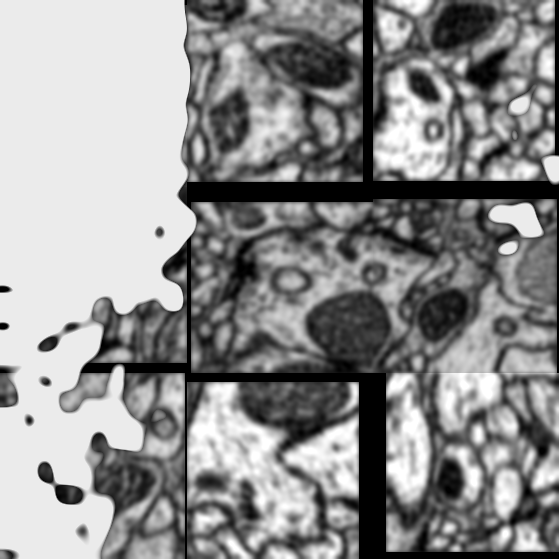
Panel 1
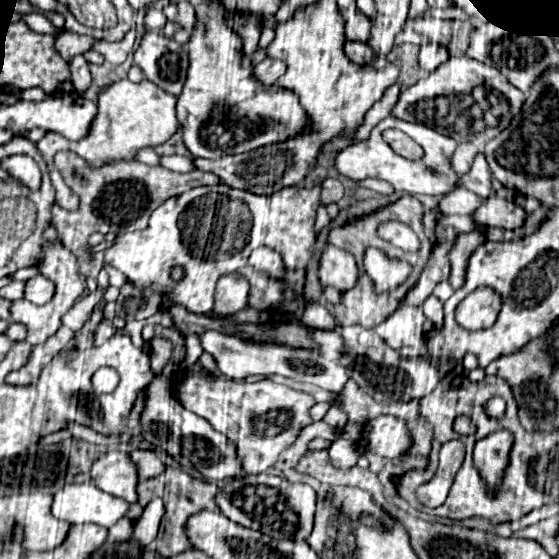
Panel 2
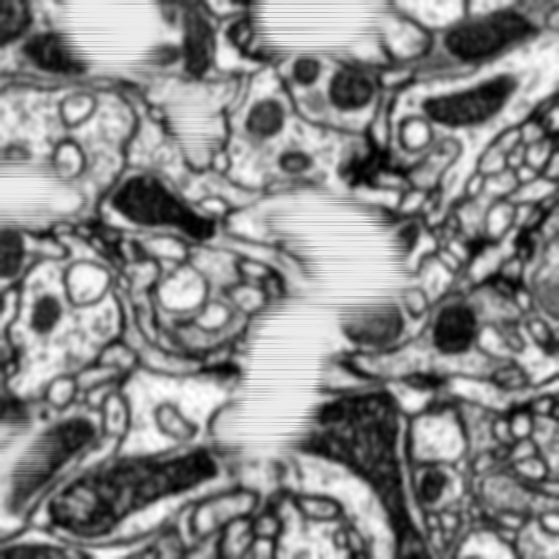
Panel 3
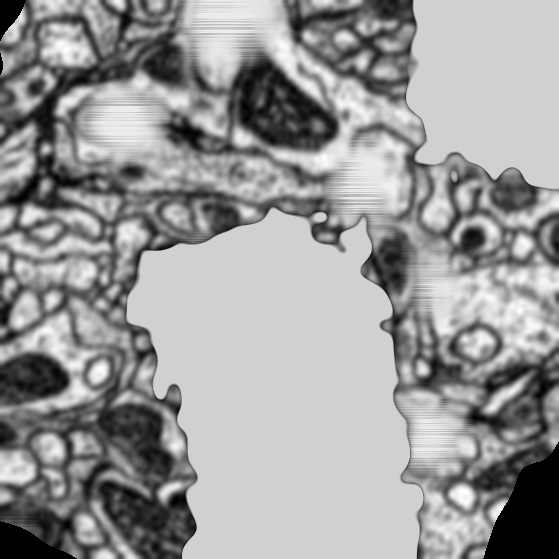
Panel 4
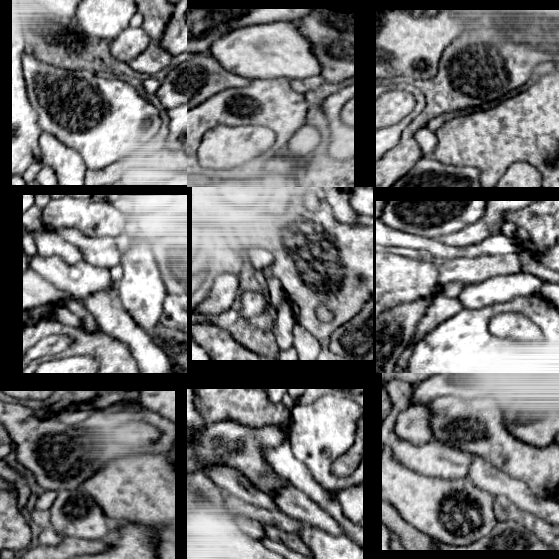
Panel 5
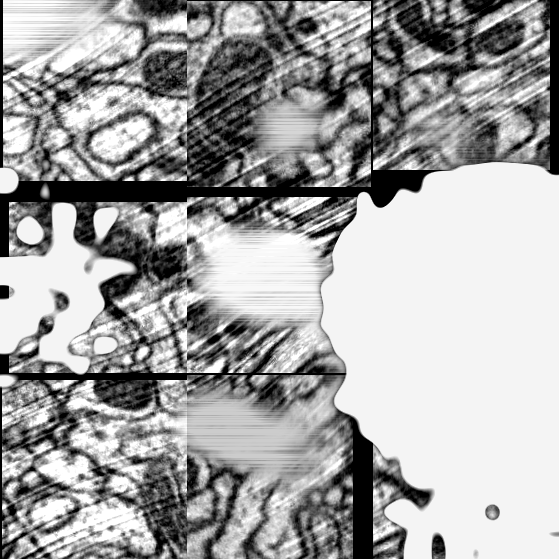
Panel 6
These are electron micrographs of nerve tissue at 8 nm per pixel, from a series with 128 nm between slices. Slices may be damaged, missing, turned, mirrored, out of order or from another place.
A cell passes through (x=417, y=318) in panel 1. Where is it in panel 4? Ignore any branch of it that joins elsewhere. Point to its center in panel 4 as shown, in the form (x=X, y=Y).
(x=147, y=158)

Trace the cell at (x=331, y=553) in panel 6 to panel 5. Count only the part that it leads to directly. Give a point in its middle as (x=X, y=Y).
(x=64, y=453)

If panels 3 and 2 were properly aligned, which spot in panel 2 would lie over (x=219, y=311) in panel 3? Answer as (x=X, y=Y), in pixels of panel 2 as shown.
(x=344, y=236)

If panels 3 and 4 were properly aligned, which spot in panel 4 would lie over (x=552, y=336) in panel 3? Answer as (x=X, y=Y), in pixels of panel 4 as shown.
(x=43, y=126)

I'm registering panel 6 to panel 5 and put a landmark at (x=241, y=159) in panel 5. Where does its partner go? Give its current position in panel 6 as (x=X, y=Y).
(x=96, y=161)

